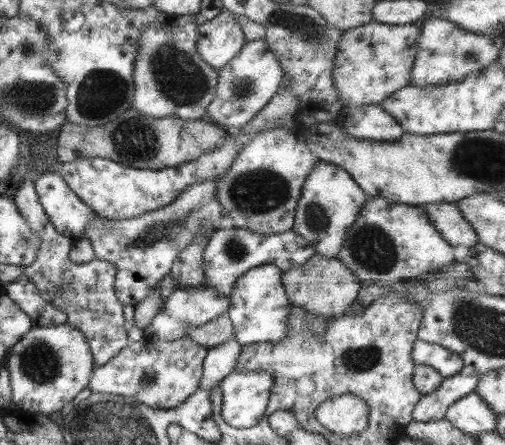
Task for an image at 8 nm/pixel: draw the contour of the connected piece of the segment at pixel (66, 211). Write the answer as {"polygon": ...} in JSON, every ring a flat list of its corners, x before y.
{"polygon":[[47,172,35,182,43,210,59,234,73,241,84,238,85,227,95,212,69,188,59,172]]}

